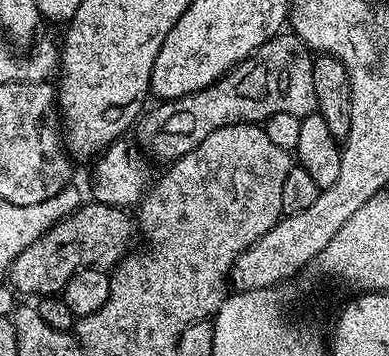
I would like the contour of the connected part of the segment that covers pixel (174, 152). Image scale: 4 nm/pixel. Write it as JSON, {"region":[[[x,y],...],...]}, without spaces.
{"region":[[[280,32],[275,38],[270,38],[268,42],[257,47],[243,62],[238,62],[225,77],[209,84],[209,88],[201,88],[189,96],[160,101],[155,104],[159,106],[152,110],[150,107],[137,122],[138,145],[144,151],[147,149],[153,157],[160,158],[163,164],[170,164],[176,158],[193,152],[193,148],[197,148],[197,144],[201,144],[201,140],[205,140],[209,132],[217,132],[217,128],[242,122],[263,124],[269,116],[277,116],[277,112],[289,112],[301,119],[314,114],[319,109],[317,91],[313,89],[314,63],[313,51],[294,32]]]}

